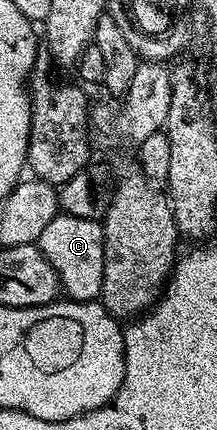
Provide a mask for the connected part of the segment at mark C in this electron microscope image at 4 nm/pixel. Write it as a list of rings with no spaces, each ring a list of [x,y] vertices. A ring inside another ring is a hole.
[[[65,213],[49,220],[45,232],[41,232],[38,248],[53,264],[59,277],[62,293],[72,302],[93,302],[101,295],[103,279],[103,223],[93,218],[78,218]]]

